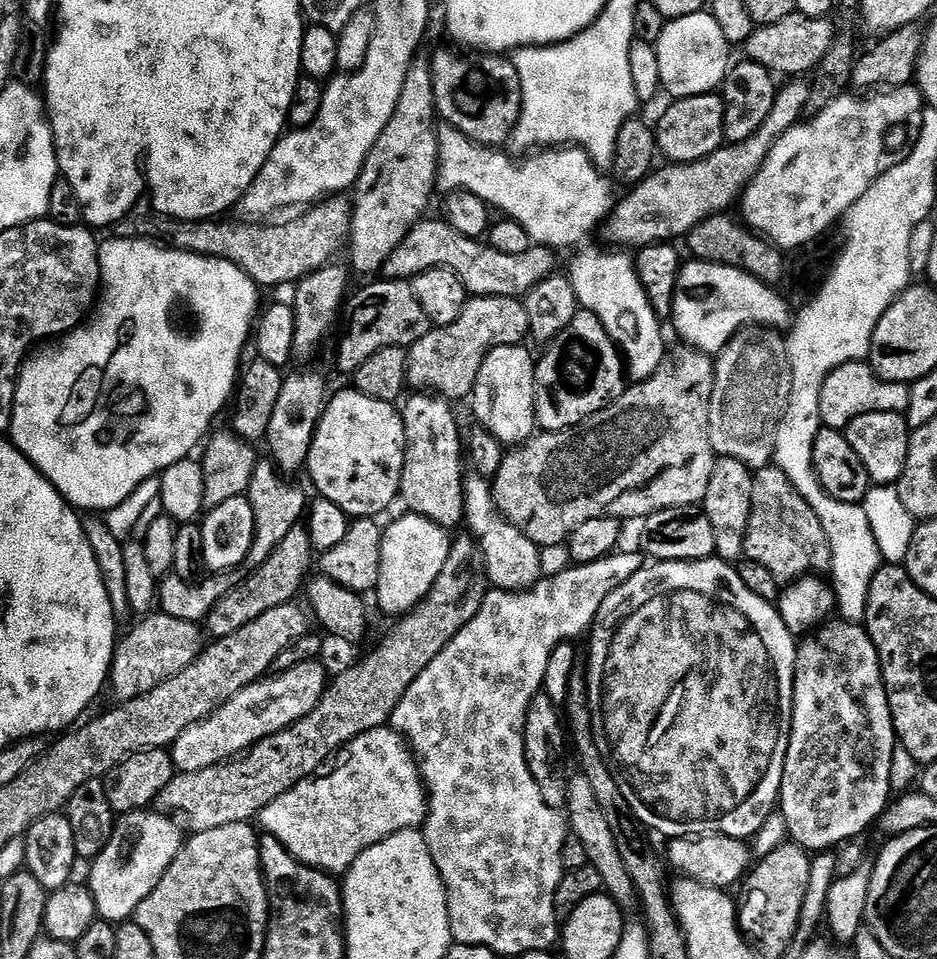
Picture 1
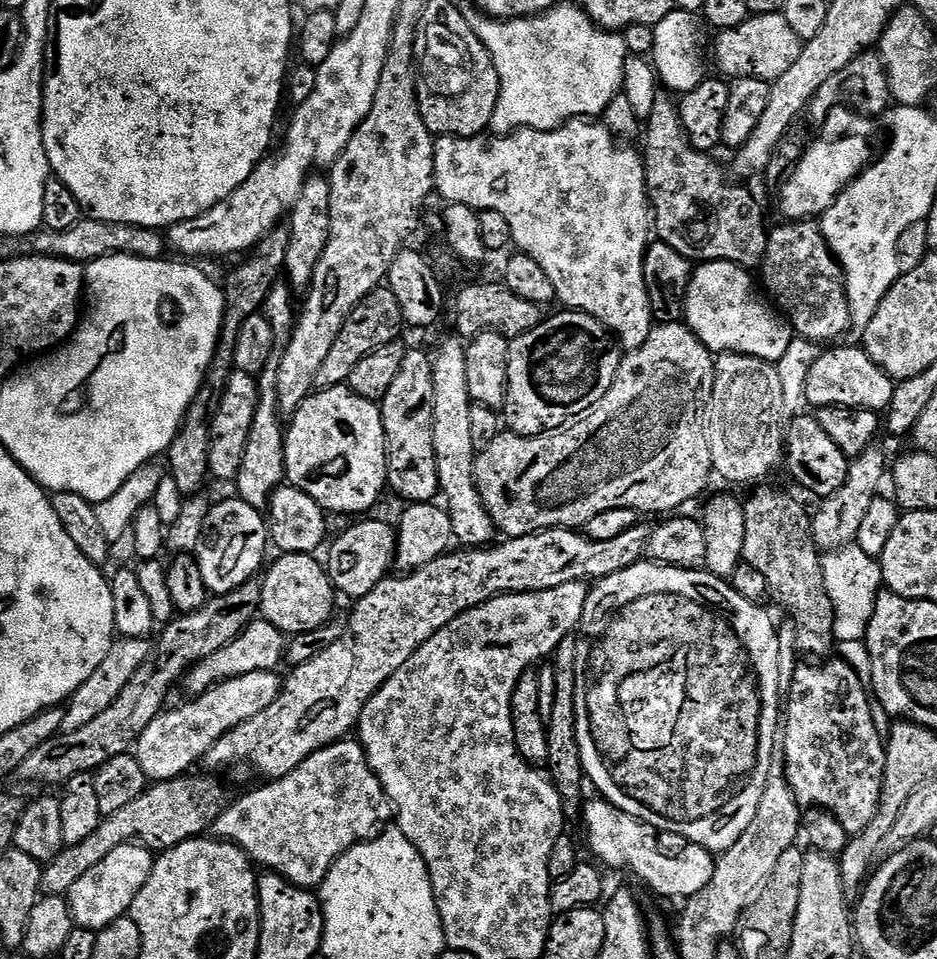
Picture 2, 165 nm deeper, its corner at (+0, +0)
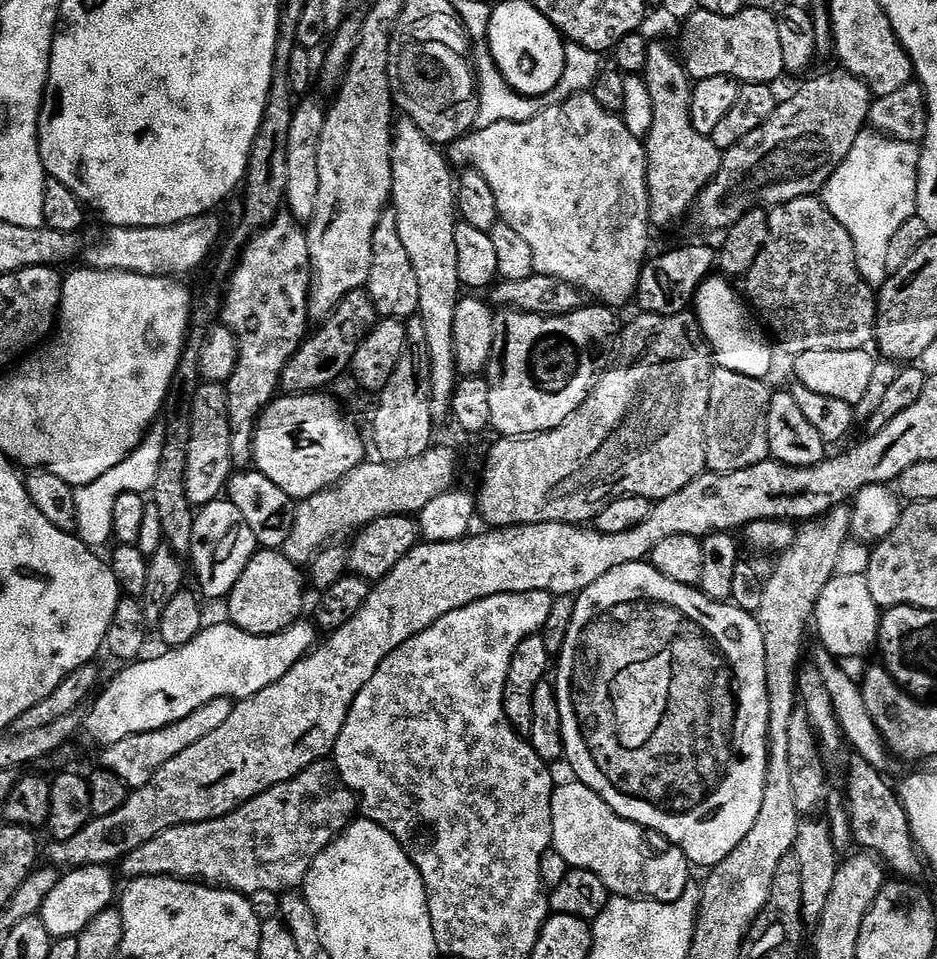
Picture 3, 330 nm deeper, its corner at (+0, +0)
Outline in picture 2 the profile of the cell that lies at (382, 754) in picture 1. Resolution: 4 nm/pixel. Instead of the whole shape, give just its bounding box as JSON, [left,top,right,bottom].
[214,738,386,889]

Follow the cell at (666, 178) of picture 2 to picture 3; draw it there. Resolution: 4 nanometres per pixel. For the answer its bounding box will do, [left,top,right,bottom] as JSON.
[642,39,721,228]

